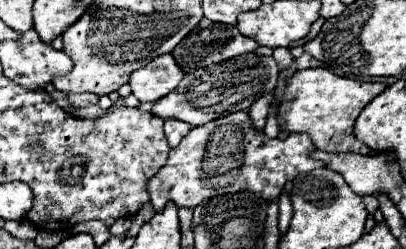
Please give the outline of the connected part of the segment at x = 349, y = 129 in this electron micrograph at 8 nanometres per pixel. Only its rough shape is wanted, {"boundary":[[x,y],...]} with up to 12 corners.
{"boundary":[[298,70],[280,128],[324,152],[374,154],[354,122],[386,84]]}

